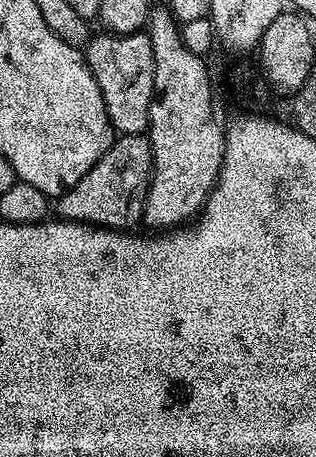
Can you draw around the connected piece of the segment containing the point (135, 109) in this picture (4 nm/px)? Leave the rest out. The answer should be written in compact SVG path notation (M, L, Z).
M145 31L91 35L84 49L86 65L100 86L111 129L121 135L143 135L150 126L150 104L154 100L154 55Z

